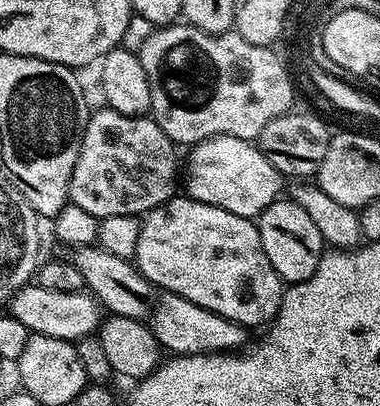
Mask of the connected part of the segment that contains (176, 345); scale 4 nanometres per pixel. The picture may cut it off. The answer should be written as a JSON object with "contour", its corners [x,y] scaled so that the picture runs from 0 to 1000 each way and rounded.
{"contour":[[[450,719],[413,722],[389,796],[418,850],[439,869],[463,877],[550,877],[613,867],[650,845],[650,810],[639,800],[611,793],[558,764],[537,764],[537,754],[516,754],[516,744],[495,744],[495,734],[474,734]]]}

